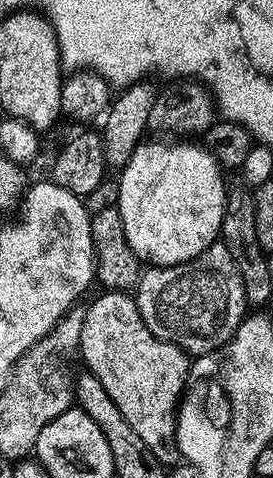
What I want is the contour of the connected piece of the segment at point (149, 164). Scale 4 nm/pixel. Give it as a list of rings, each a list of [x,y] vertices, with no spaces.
[[[176,141],[180,143],[140,143],[132,151],[132,156],[128,159],[128,164],[124,167],[124,172],[118,175],[120,185],[120,202],[118,204],[122,213],[122,225],[126,225],[126,241],[130,241],[130,249],[141,261],[141,264],[153,267],[174,266],[179,263],[190,261],[198,257],[211,245],[221,238],[220,226],[224,220],[224,210],[226,209],[226,197],[228,196],[229,184],[224,183],[225,172],[222,170],[220,162],[212,155],[207,146],[196,144],[196,141]]]

